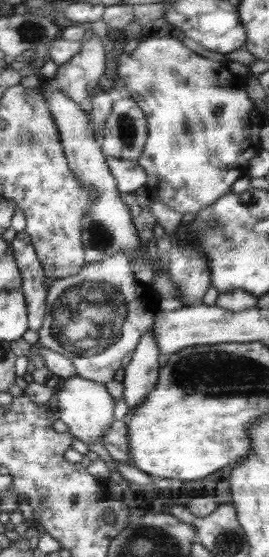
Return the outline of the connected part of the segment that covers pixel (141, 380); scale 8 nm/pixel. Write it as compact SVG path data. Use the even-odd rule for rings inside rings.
M150 327L142 334L124 370L122 385L124 400L129 407L128 414L132 413L132 409L142 403L148 393L156 387L161 372L159 356L154 327Z

